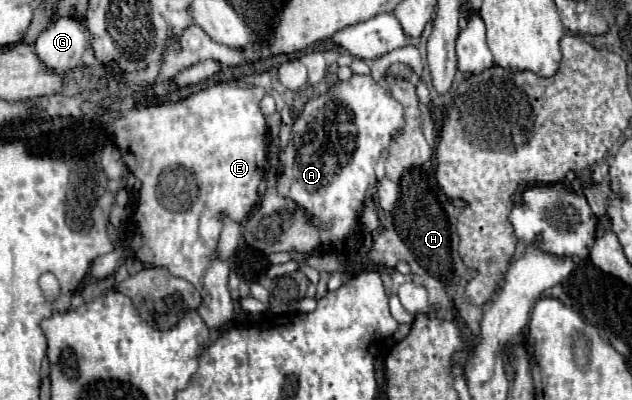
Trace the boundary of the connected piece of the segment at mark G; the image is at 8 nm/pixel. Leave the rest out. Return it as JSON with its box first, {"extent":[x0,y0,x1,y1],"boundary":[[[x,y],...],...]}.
{"extent":[34,17,88,73],"boundary":[[[56,17],[36,39],[34,51],[50,69],[64,73],[80,63],[88,45],[84,21],[76,17]]]}

